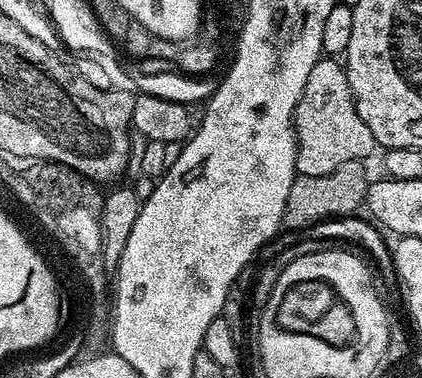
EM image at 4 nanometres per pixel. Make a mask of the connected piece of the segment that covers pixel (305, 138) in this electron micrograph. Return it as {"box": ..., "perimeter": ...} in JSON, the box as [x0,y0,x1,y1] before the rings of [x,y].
{"box":[296,58,377,176],"perimeter":[[[321,58],[310,70],[302,98],[296,107],[296,171],[302,176],[321,176],[346,166],[351,160],[363,161],[377,147],[370,126],[362,122],[350,90],[345,65],[336,58]]]}

